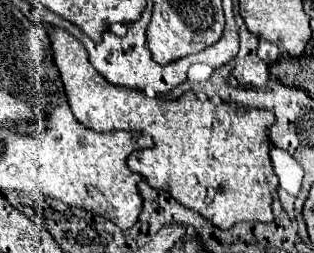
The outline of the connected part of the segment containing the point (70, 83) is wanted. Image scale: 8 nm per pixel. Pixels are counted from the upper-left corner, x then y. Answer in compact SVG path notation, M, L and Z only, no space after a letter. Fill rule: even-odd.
M55 28L51 32L51 44L55 52L57 68L61 70L61 80L67 92L67 100L73 116L87 128L97 132L111 130L129 130L141 132L155 140L153 150L141 150L139 154L129 156L127 164L133 172L141 174L145 182L155 190L165 190L181 206L199 212L213 226L227 230L239 222L273 222L271 202L273 192L277 190L277 176L269 160L269 126L275 124L275 114L271 110L245 108L237 104L219 104L213 106L209 100L199 100L193 92L185 92L177 100L147 98L143 92L133 88L121 88L107 82L89 62L85 46L65 30Z

